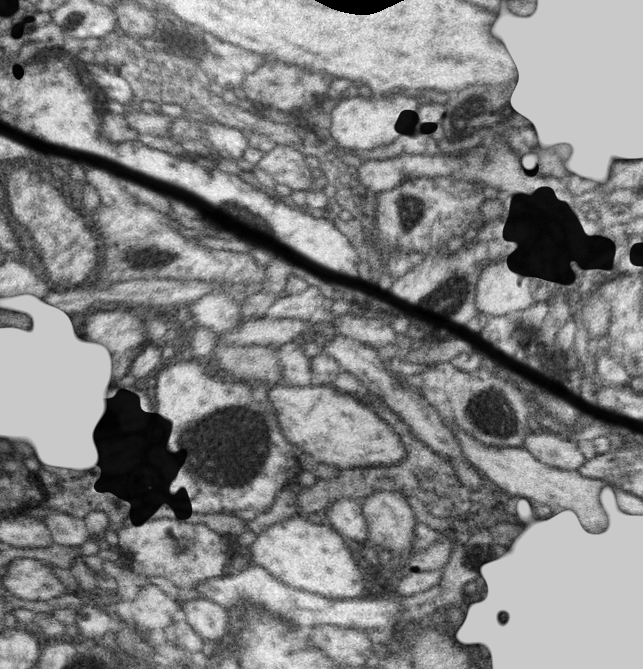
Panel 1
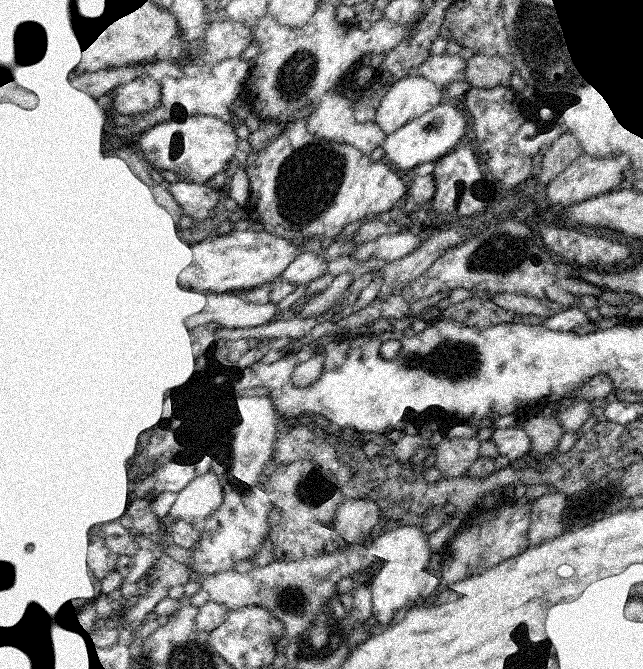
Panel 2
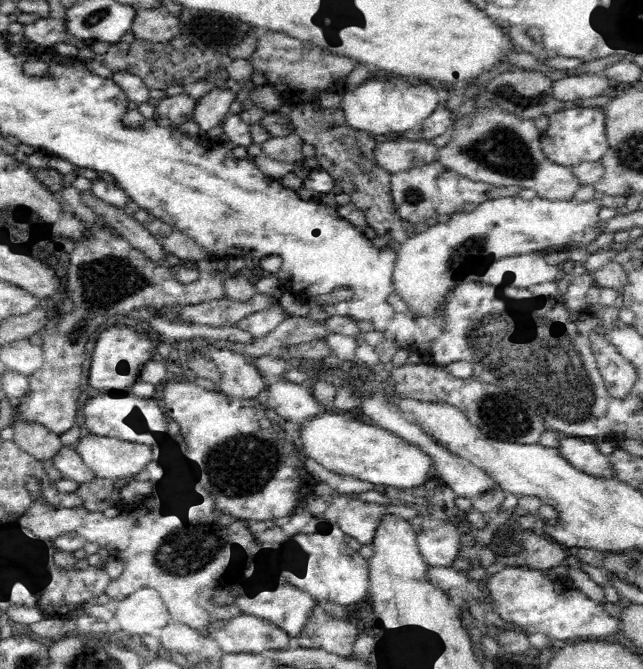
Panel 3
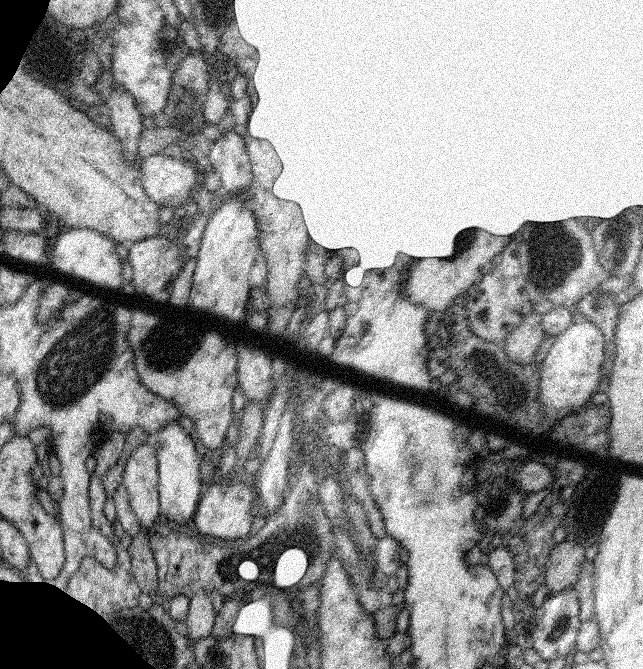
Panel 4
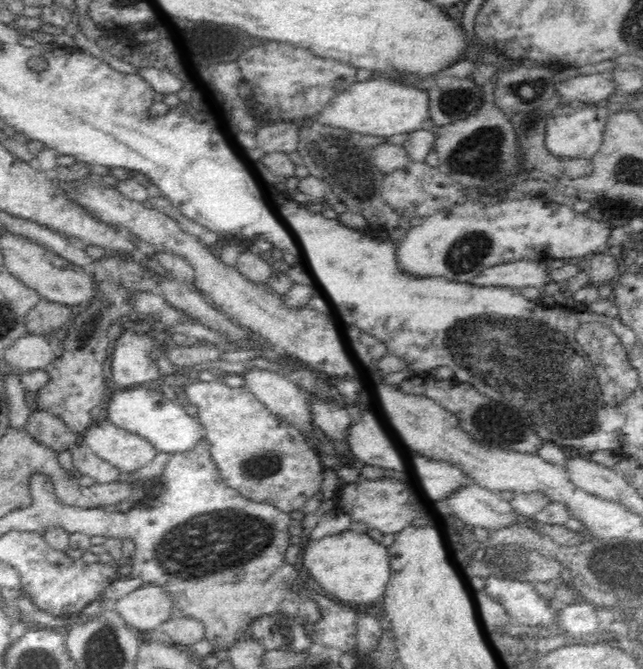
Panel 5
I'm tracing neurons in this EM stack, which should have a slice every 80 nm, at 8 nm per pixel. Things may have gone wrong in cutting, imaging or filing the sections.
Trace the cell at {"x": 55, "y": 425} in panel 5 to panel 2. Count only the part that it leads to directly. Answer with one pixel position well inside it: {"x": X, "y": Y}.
{"x": 486, "y": 71}

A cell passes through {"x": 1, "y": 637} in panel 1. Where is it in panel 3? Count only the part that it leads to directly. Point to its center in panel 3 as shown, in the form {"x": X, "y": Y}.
{"x": 15, "y": 664}

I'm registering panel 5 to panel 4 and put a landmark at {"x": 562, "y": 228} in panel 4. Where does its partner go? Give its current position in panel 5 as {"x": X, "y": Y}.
{"x": 513, "y": 150}

